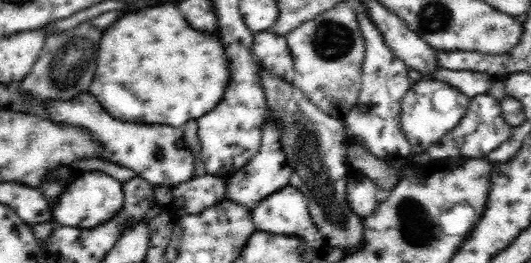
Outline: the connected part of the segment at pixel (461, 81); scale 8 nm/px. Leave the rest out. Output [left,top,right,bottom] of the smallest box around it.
[424,68,495,98]

